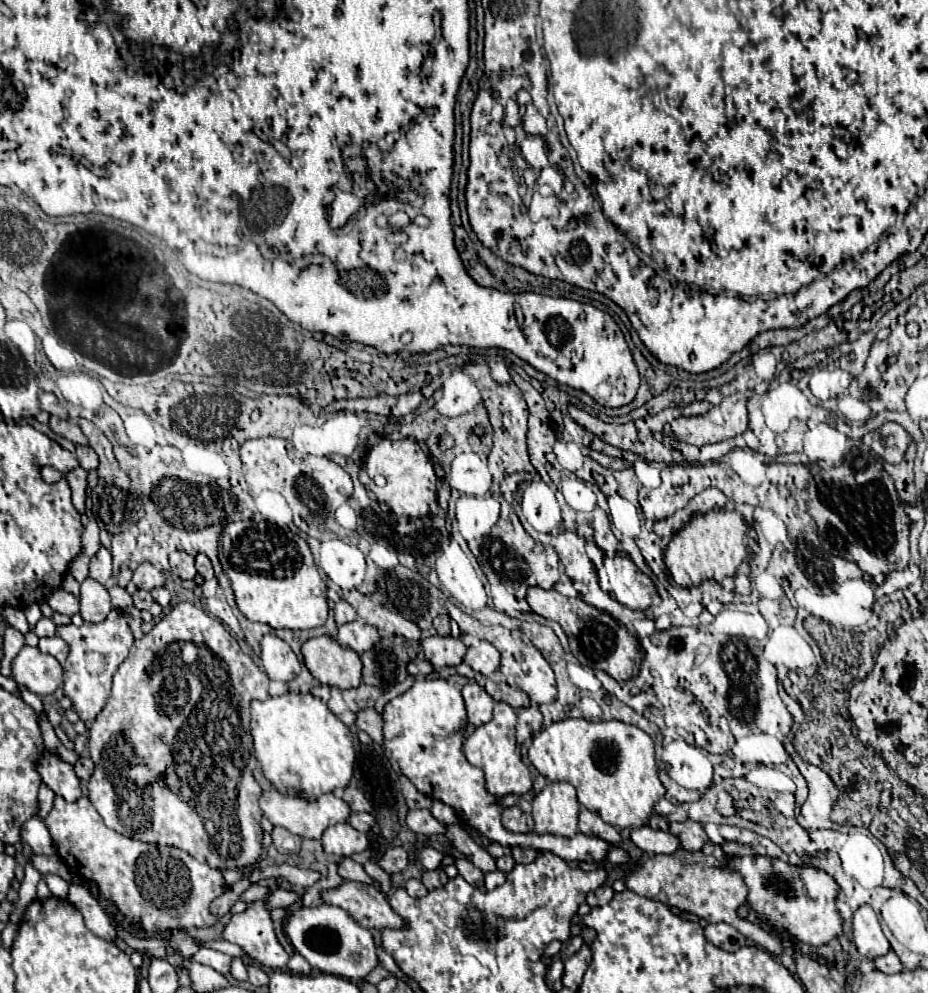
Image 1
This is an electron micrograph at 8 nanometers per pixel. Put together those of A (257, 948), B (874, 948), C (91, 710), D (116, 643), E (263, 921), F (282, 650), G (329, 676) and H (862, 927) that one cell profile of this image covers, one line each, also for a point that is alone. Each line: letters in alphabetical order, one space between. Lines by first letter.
A E
B H
C D
F
G

